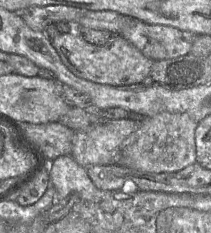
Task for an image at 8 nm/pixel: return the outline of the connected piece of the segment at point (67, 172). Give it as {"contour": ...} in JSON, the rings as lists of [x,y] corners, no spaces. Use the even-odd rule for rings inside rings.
{"contour":[[[71,155],[47,161],[50,162],[50,182],[56,191],[56,200],[77,193],[80,201],[90,201],[97,195],[97,187],[90,179],[87,168],[79,165]]]}

